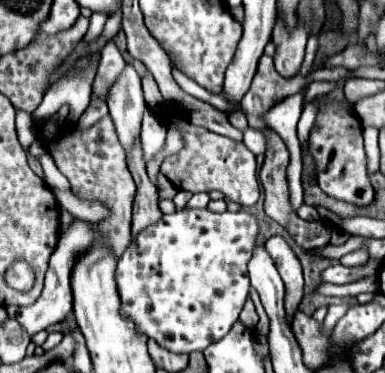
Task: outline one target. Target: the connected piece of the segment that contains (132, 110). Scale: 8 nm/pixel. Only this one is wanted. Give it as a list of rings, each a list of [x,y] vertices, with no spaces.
[[[127,64],[123,76],[113,84],[109,96],[109,114],[115,122],[115,130],[119,142],[129,156],[139,134],[141,134],[141,120],[147,104],[141,92],[141,78],[133,66]]]

